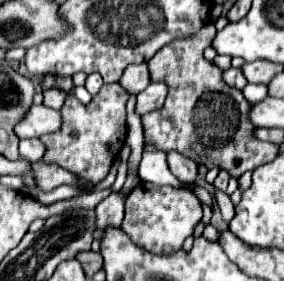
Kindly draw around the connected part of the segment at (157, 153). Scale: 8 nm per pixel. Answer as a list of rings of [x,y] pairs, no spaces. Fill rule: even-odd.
[[[144,141],[142,161],[140,161],[140,167],[138,167],[138,177],[140,177],[140,181],[154,183],[154,185],[172,185],[172,187],[178,187],[178,189],[190,189],[190,191],[196,193],[196,197],[204,205],[212,207],[212,195],[204,187],[200,187],[196,183],[182,183],[182,181],[178,181],[170,173],[168,165],[166,165],[166,153],[156,149],[154,145],[148,145],[146,141]]]

